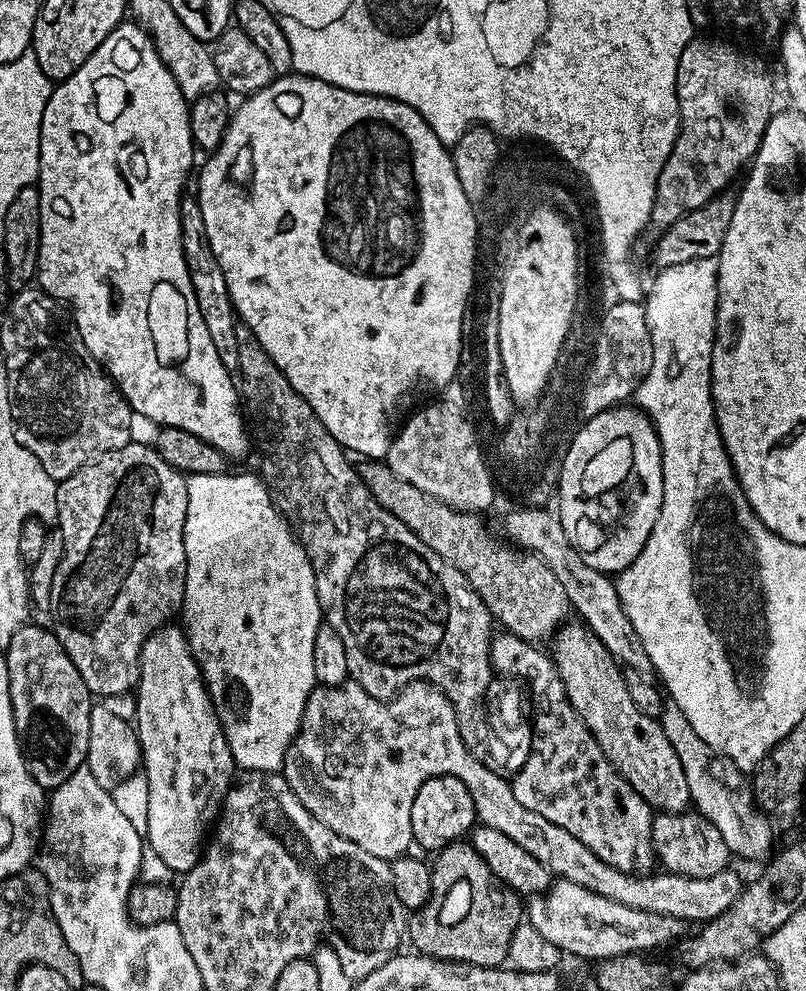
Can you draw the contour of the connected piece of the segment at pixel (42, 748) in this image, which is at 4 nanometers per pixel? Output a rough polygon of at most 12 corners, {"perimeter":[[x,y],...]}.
{"perimeter":[[29,622],[6,652],[32,777],[85,767],[94,697],[55,631]]}

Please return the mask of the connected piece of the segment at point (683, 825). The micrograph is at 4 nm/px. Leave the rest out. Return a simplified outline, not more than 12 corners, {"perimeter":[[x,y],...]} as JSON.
{"perimeter":[[689,798],[657,811],[671,871],[710,878],[733,867],[716,823]]}

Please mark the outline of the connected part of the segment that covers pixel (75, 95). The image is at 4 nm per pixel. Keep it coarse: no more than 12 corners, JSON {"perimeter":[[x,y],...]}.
{"perimeter":[[121,22],[42,114],[35,283],[229,461],[182,250],[189,101]]}

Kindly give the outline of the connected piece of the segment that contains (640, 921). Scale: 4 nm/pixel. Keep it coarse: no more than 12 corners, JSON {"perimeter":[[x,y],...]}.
{"perimeter":[[561,879],[526,920],[571,957],[646,954],[691,933],[684,917]]}

